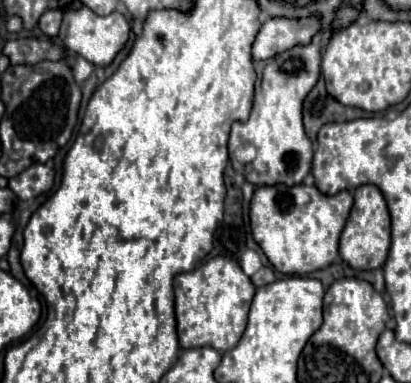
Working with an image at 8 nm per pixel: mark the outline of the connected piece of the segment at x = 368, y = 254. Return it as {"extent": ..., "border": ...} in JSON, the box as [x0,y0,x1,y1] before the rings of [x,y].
{"extent":[340,185,390,269],"border":[[[360,185],[354,193],[354,205],[340,237],[340,255],[354,269],[378,269],[384,265],[390,249],[390,213],[382,191],[376,185]]]}

